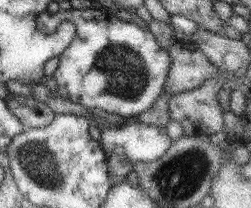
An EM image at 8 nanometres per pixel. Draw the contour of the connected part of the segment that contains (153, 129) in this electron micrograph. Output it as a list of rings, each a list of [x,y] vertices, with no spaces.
[[[140,122],[119,127],[106,125],[101,129],[99,144],[105,154],[118,154],[122,159],[150,162],[162,156],[172,144],[164,127],[142,125]]]

